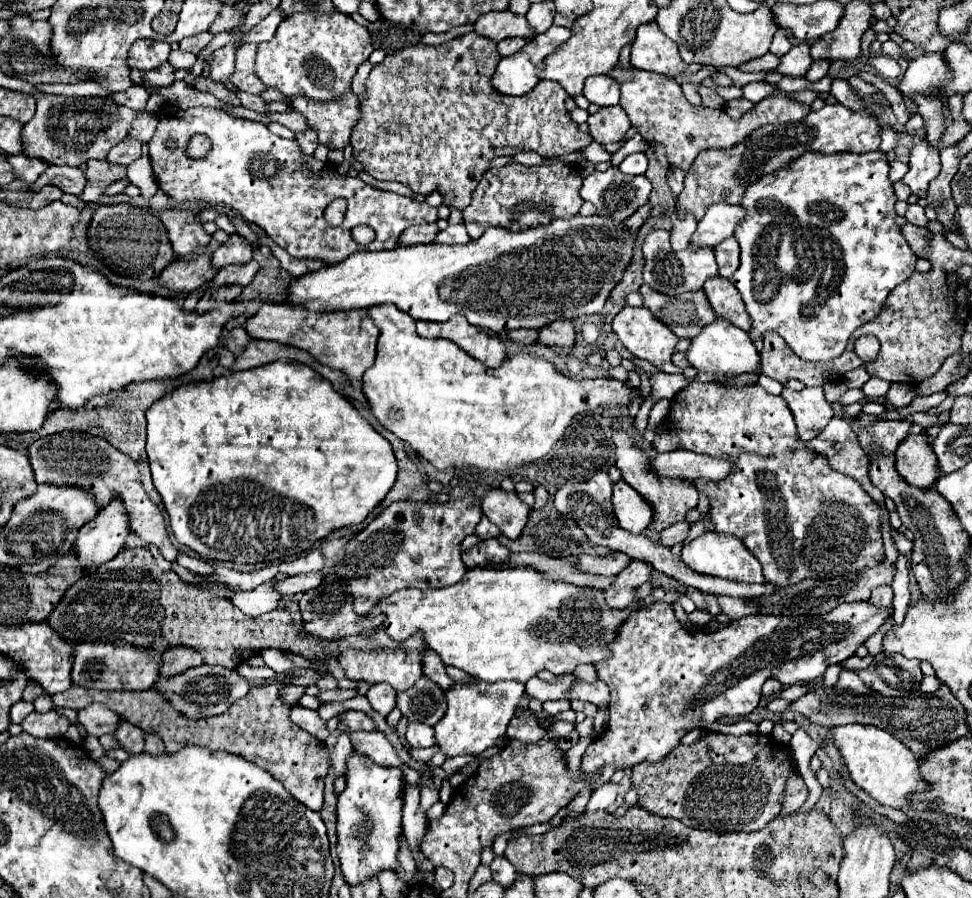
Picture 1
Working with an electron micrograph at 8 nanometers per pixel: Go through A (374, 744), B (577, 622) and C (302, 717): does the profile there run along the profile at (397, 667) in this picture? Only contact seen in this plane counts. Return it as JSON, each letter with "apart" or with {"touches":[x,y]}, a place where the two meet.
{"A":"apart","B":{"touches":[419,635]},"C":"apart"}

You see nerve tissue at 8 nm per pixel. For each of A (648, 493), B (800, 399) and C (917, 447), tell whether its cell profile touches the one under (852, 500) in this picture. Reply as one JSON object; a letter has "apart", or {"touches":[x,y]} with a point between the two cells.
{"A":{"touches":[694,487]},"B":{"touches":[793,419]},"C":"apart"}

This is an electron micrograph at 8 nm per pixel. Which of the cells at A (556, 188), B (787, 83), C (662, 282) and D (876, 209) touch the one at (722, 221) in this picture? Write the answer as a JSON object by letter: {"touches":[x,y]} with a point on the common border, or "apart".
{"A":"apart","B":"apart","C":{"touches":[700,248]},"D":{"touches":[740,219]}}

